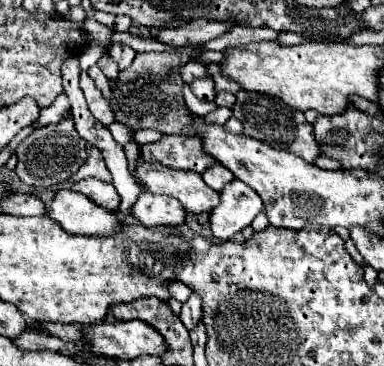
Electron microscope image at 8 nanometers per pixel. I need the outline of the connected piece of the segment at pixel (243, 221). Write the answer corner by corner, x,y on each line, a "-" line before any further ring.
233,180
221,190
221,202
211,210
211,232
219,240
229,240
233,234
247,228
263,210
263,202
245,182

